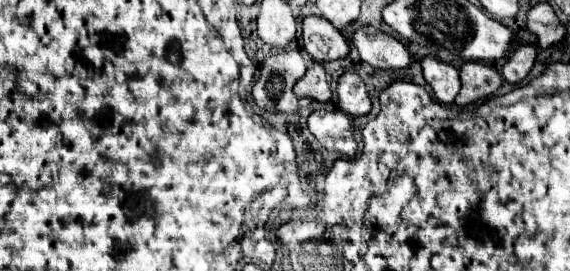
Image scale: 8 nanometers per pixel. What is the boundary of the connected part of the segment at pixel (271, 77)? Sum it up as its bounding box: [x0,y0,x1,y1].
[251,50,309,112]

